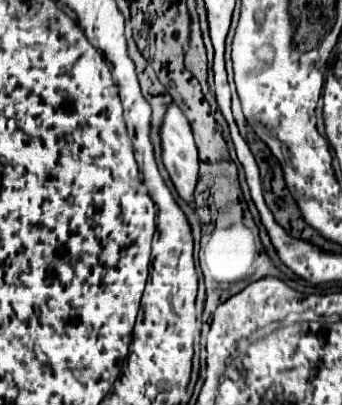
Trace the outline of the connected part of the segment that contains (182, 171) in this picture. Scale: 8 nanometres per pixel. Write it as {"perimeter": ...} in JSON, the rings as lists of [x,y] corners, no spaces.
{"perimeter":[[[171,101],[161,123],[161,159],[179,193],[193,205],[193,189],[197,183],[197,147],[191,125],[181,107]]]}

